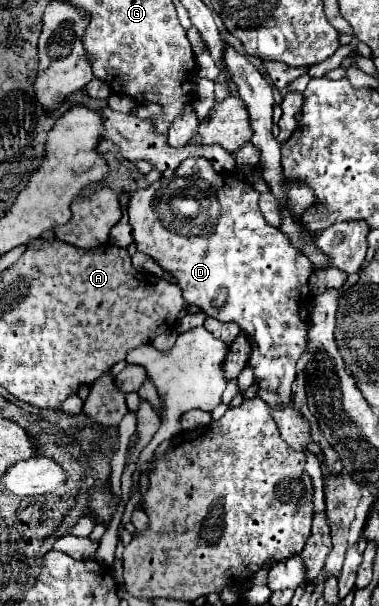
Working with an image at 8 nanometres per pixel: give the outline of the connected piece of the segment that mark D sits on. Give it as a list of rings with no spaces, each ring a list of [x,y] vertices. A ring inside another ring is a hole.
[[[205,157],[185,159],[171,175],[163,175],[161,179],[151,183],[149,187],[137,189],[131,195],[129,205],[127,205],[129,225],[133,227],[133,239],[137,243],[137,249],[141,253],[151,255],[161,265],[163,271],[167,271],[169,275],[173,275],[177,279],[187,305],[199,305],[203,309],[203,313],[209,315],[209,317],[215,317],[215,319],[221,319],[221,321],[235,321],[239,325],[239,329],[247,333],[247,337],[251,339],[251,347],[253,347],[249,363],[255,367],[255,381],[259,383],[259,393],[257,395],[263,397],[269,407],[273,407],[275,403],[287,403],[291,399],[291,385],[293,385],[295,375],[297,375],[297,361],[303,355],[303,351],[307,349],[307,329],[309,329],[309,323],[305,319],[309,315],[309,303],[307,303],[309,301],[309,285],[307,285],[307,279],[315,271],[315,267],[311,267],[311,261],[301,251],[295,249],[295,245],[291,243],[287,233],[283,233],[277,227],[271,227],[265,221],[265,217],[259,209],[261,193],[253,187],[251,181],[247,181],[243,177],[237,177],[237,175],[223,175],[221,185],[223,187],[215,187],[215,169],[211,167],[211,163]]]

